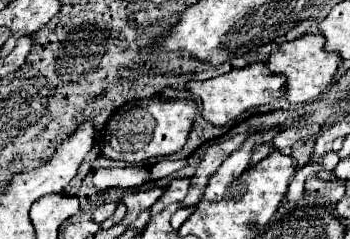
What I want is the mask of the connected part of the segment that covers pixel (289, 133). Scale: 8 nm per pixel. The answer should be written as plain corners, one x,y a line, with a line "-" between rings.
305,125
305,127
287,127
283,129
281,133
275,135
275,139
271,141
273,149
275,151
281,151
285,155
291,153
291,145
299,139
307,139
307,137
313,137
315,133
321,131
321,125

